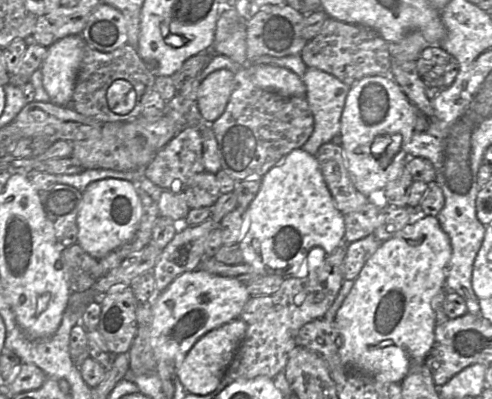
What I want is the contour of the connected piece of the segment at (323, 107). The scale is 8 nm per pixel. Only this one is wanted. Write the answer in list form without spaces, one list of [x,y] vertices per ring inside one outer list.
[[[307,68],[302,80],[306,86],[305,99],[314,117],[314,129],[301,149],[315,156],[321,145],[340,134],[341,116],[351,86],[317,68]]]

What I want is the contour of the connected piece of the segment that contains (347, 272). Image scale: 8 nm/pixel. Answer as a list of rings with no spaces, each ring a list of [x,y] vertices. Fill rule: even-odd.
[[[373,234],[349,243],[343,263],[344,280],[354,281],[365,263],[378,250],[382,243]]]

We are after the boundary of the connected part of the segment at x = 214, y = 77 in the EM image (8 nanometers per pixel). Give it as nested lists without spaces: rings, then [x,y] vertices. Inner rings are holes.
[[[221,69],[207,76],[198,88],[197,106],[206,124],[224,112],[233,90],[234,73]]]

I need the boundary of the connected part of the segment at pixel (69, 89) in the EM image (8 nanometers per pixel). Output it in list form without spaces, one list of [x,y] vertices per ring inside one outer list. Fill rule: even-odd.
[[[80,35],[59,39],[47,48],[40,71],[43,87],[51,103],[70,107],[78,67],[85,42]]]

